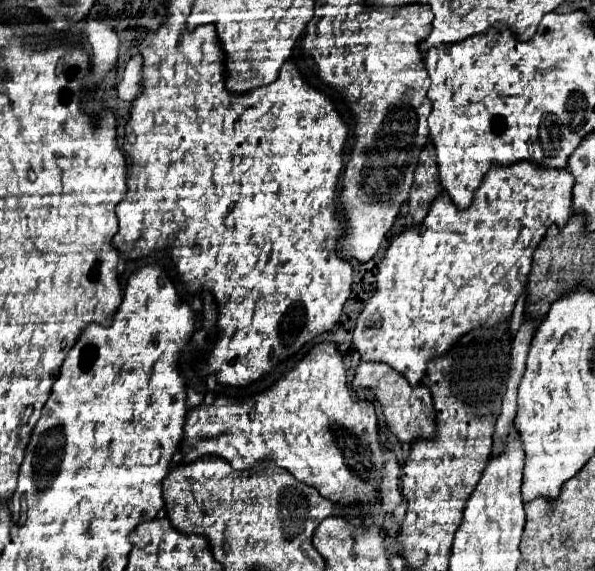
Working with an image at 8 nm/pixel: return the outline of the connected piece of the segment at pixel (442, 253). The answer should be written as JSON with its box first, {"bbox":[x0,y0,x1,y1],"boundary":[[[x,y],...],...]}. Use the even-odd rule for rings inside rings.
{"bbox":[353,163,573,387],"boundary":[[[515,163],[511,167],[491,167],[475,193],[473,205],[459,211],[447,193],[431,203],[431,211],[419,227],[409,227],[391,239],[379,265],[377,289],[357,319],[353,349],[361,361],[381,361],[407,377],[411,387],[421,385],[427,363],[447,355],[449,349],[467,333],[479,327],[495,327],[509,321],[511,311],[527,285],[533,251],[551,225],[563,229],[573,215],[571,207],[573,177],[567,169],[545,169],[535,163]]]}

